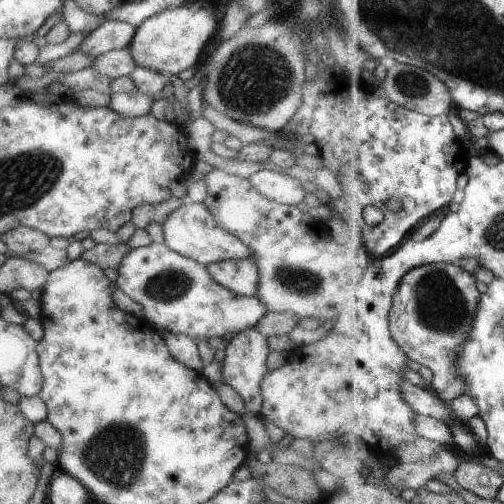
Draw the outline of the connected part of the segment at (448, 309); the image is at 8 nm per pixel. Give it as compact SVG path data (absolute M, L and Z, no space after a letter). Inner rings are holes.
M430 263L408 272L395 296L395 306L390 318L394 340L410 359L433 371L435 377L432 389L449 405L460 396L466 395L466 380L456 370L456 358L458 352L462 352L470 332L474 330L474 318L478 315L483 293L484 287L478 283L478 278L460 264Z

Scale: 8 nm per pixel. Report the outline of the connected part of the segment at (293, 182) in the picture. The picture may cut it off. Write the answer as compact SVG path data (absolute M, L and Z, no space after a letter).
M259 170L248 180L260 194L282 205L297 206L307 195L300 181L285 174L283 170Z

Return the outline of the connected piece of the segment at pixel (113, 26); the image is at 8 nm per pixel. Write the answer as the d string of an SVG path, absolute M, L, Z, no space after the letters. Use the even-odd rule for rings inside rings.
M105 21L88 34L78 50L93 60L112 50L129 48L136 28L123 21Z

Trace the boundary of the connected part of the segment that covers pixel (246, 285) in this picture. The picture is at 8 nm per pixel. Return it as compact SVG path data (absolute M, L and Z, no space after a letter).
M225 260L207 266L210 277L238 296L256 296L259 273L255 260Z

